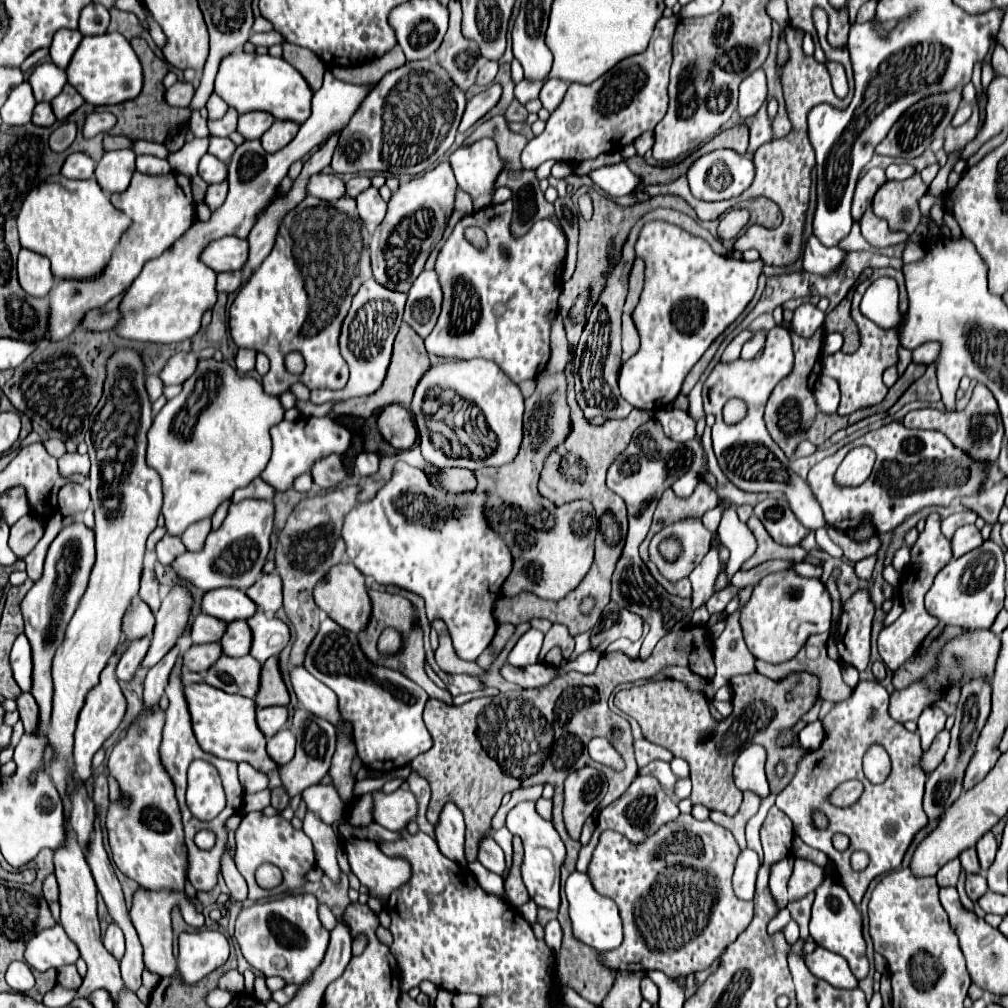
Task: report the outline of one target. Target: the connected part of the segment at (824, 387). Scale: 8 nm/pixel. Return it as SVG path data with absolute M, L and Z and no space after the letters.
M821 375L819 377L819 385L813 389L813 393L815 393L817 407L823 413L835 413L837 411L837 405L839 405L839 385L837 385L837 381L833 377Z

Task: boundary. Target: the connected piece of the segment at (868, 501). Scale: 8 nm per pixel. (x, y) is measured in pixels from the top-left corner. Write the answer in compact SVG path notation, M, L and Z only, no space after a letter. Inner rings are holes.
M887 423L881 429L869 431L863 437L847 443L835 455L825 457L809 471L809 485L823 509L823 517L827 525L847 531L855 529L865 513L871 513L873 525L877 531L885 533L895 529L905 517L923 509L937 505L951 505L955 499L965 495L979 493L981 485L997 483L1003 475L997 469L997 463L985 465L967 457L965 451L957 449L943 433L939 431L923 431L923 429L907 429L903 423ZM867 445L877 453L877 461L871 477L857 487L841 487L835 483L835 469L843 461L843 457L853 449Z

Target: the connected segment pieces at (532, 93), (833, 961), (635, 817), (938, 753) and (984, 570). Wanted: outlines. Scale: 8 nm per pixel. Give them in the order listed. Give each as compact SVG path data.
M535 81L535 83L519 83L514 89L514 94L521 103L527 103L529 99L535 99L539 95L539 87L543 85L543 81Z
M819 945L815 947L813 953L809 953L805 957L805 965L817 979L823 979L833 987L839 987L839 989L857 987L857 979L851 973L847 961L843 957L839 957L837 953L831 953Z
M637 775L637 777L633 779L633 783L629 785L629 789L627 789L619 799L615 799L611 805L607 805L607 807L599 813L599 817L597 817L597 827L595 827L595 831L593 831L593 837L591 837L591 841L589 841L585 847L581 847L575 869L581 871L581 873L587 871L587 865L589 865L591 855L593 855L593 849L595 849L595 845L597 845L597 841L599 841L599 835L601 835L605 829L615 829L615 831L619 831L621 835L625 835L627 839L641 843L645 837L653 835L661 825L665 825L665 823L669 823L669 821L673 821L673 819L677 819L677 817L679 817L679 807L677 807L677 803L673 803L671 797L661 789L659 781L657 781L655 777L651 777L651 775Z
M943 729L943 731L935 737L935 741L931 743L931 747L929 747L927 751L923 751L923 757L921 757L921 761L919 761L919 767L921 767L925 773L931 773L931 771L943 761L945 753L947 753L947 747L949 747L949 731Z
M983 541L979 549L965 553L959 559L951 559L935 577L931 589L925 595L927 611L943 625L957 625L967 629L989 629L1003 609L1005 599L1005 563L1003 549L993 541Z

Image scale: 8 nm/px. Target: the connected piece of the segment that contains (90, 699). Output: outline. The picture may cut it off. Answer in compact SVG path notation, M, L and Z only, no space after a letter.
M117 651L117 655L111 659L111 663L107 665L107 669L101 673L101 681L97 687L93 687L87 695L87 701L79 713L79 721L77 721L77 731L75 731L75 769L77 769L77 777L85 783L91 775L91 759L95 755L95 751L105 743L105 739L119 727L123 715L125 715L125 697L121 693L121 687L117 683L115 677L115 665L119 661L121 651Z

